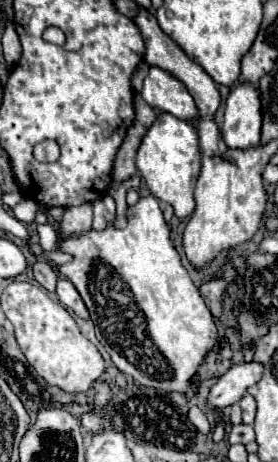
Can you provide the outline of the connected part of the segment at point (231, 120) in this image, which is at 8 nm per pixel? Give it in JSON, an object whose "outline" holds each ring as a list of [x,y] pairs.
{"outline":[[[239,84],[227,98],[221,138],[229,148],[249,148],[261,142],[261,92],[253,84]]]}

